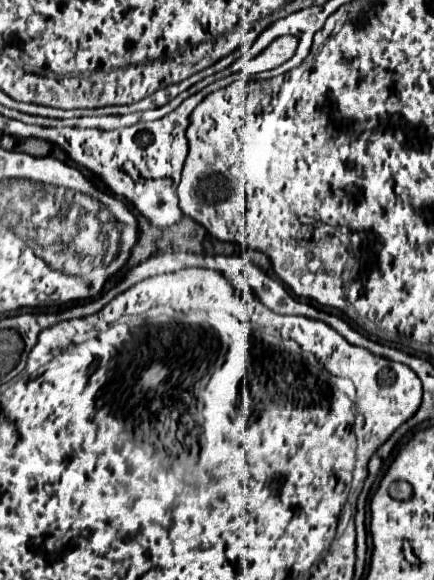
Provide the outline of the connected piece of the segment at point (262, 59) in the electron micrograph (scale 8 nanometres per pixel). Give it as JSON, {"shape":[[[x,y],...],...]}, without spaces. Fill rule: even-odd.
{"shape":[[[280,36],[270,46],[266,46],[256,58],[248,60],[248,74],[258,74],[258,72],[272,70],[272,68],[284,64],[286,60],[290,60],[290,56],[296,52],[296,48],[298,48],[296,36]]]}

